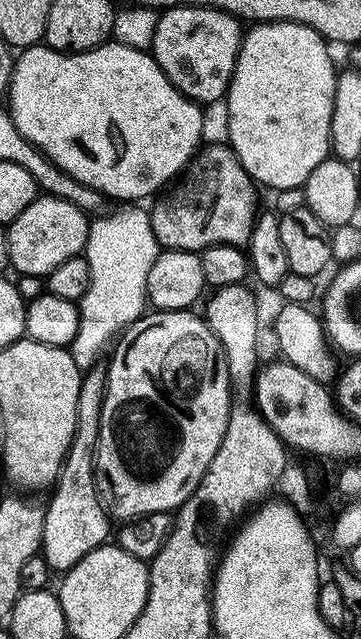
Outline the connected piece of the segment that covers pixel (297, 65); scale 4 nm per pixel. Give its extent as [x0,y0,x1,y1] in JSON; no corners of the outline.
[227,23,338,192]

